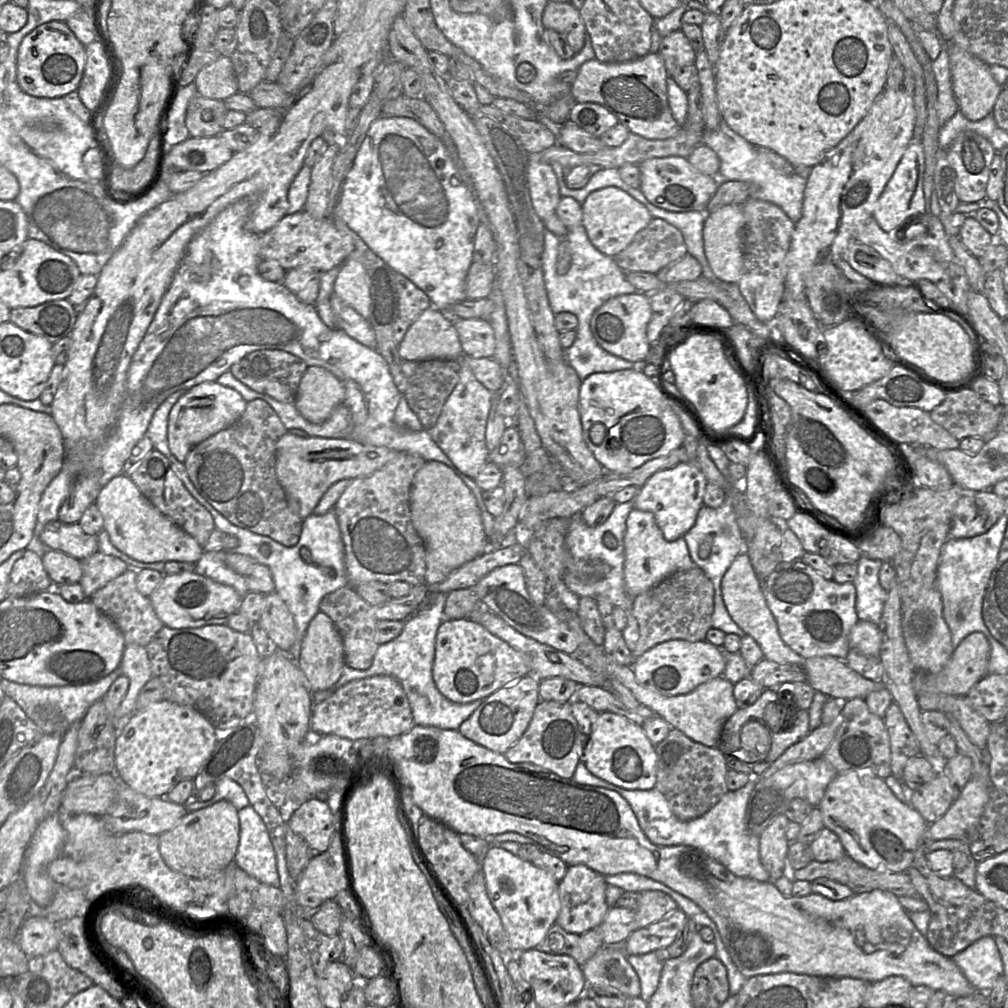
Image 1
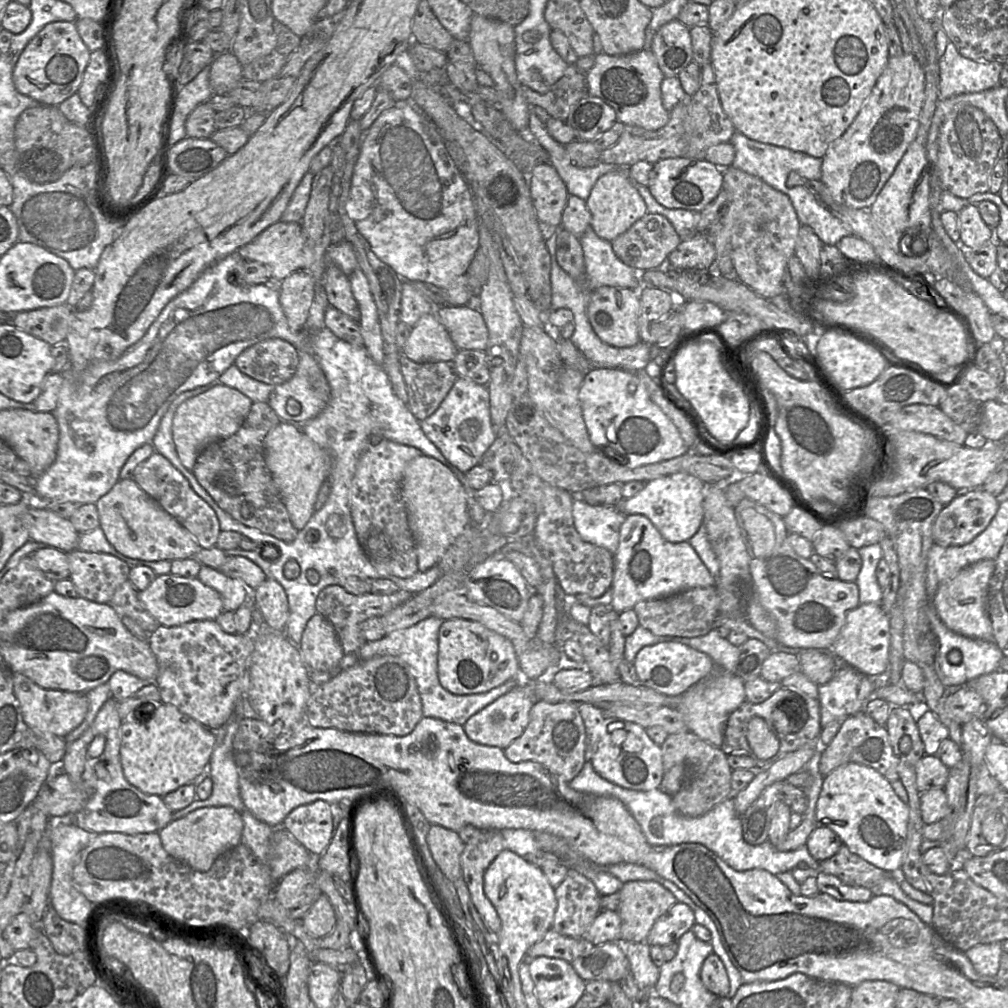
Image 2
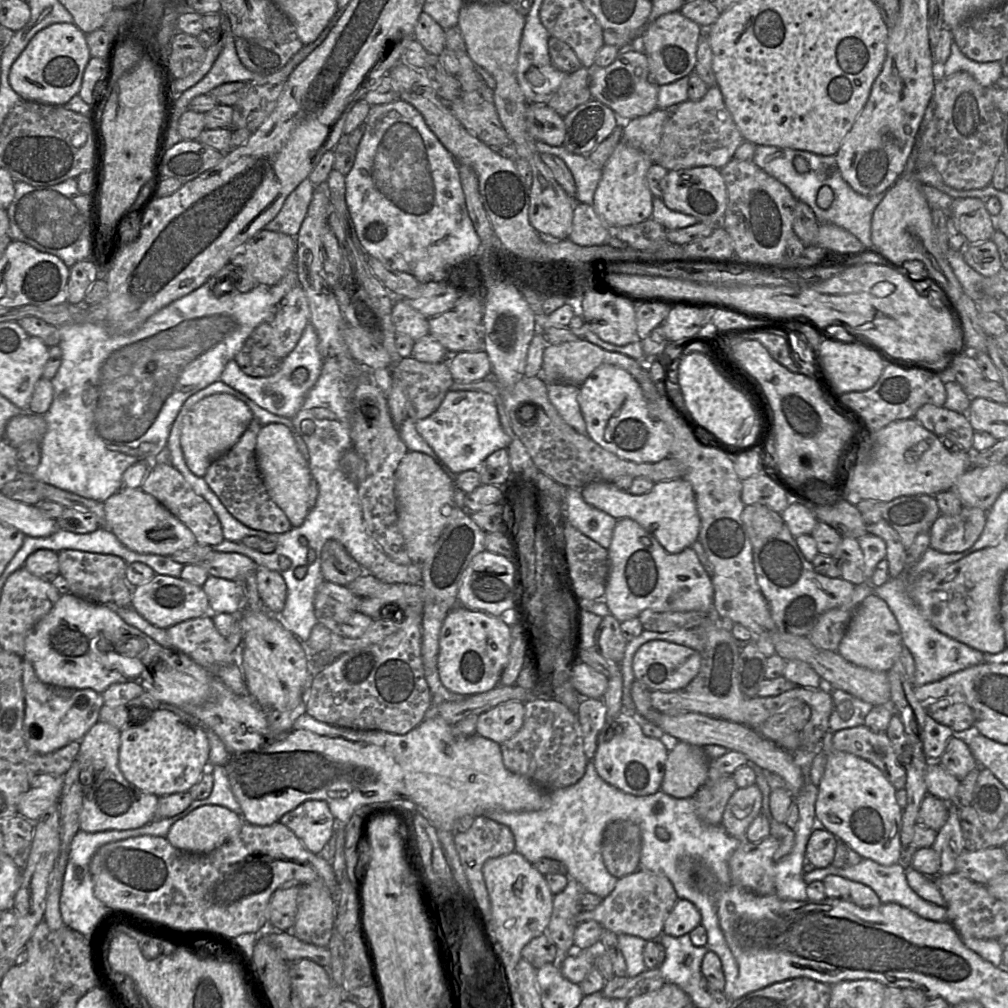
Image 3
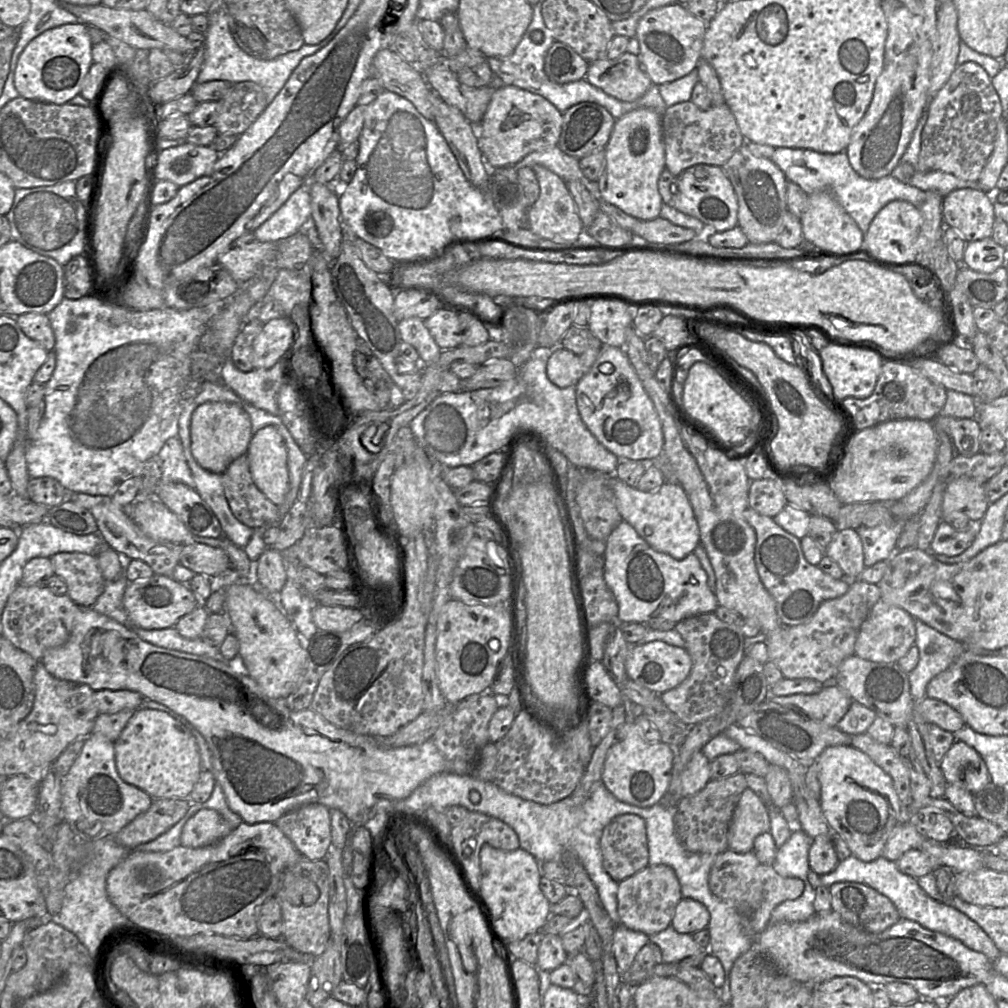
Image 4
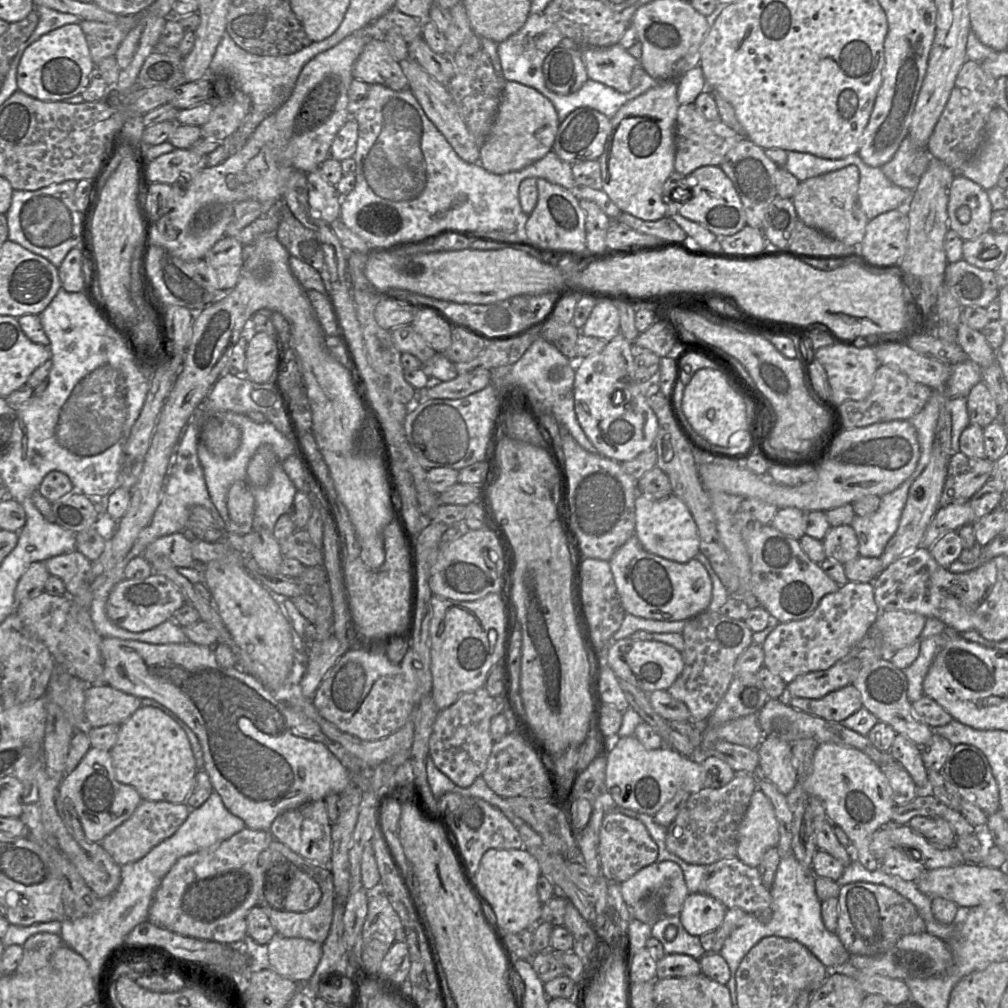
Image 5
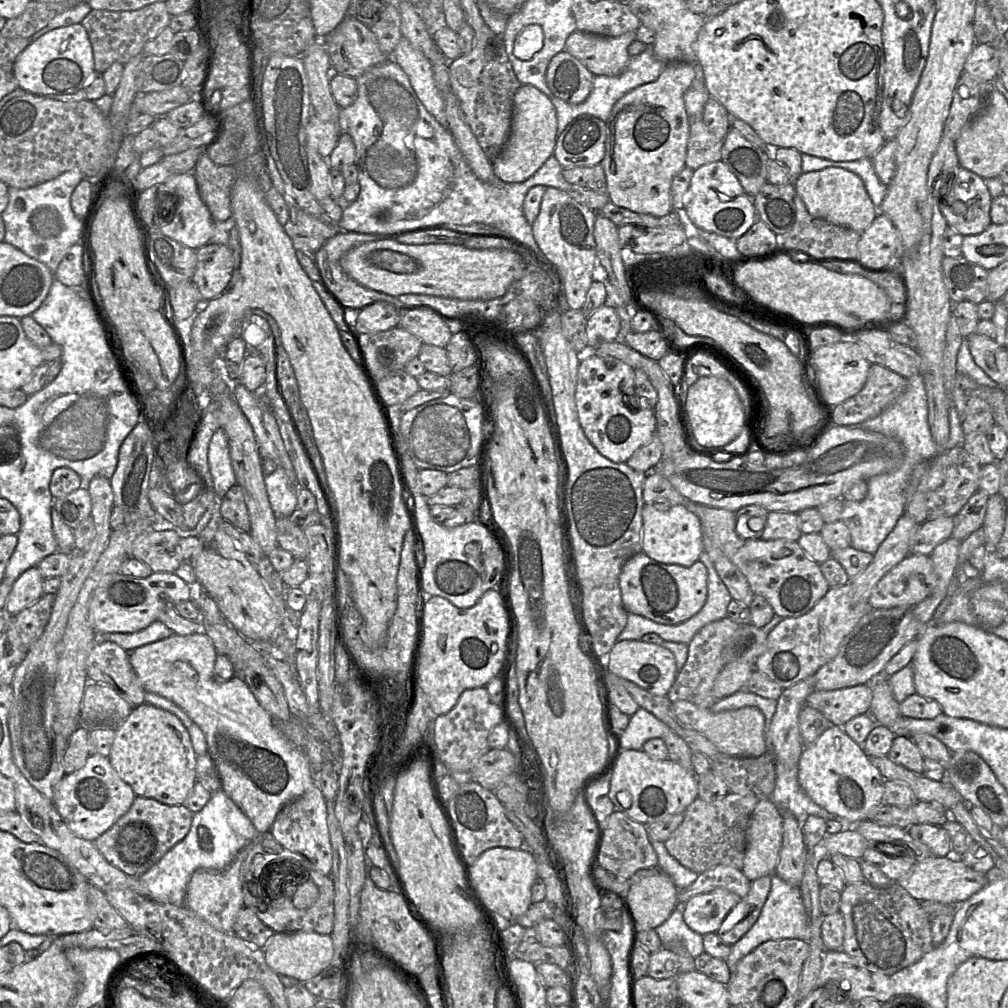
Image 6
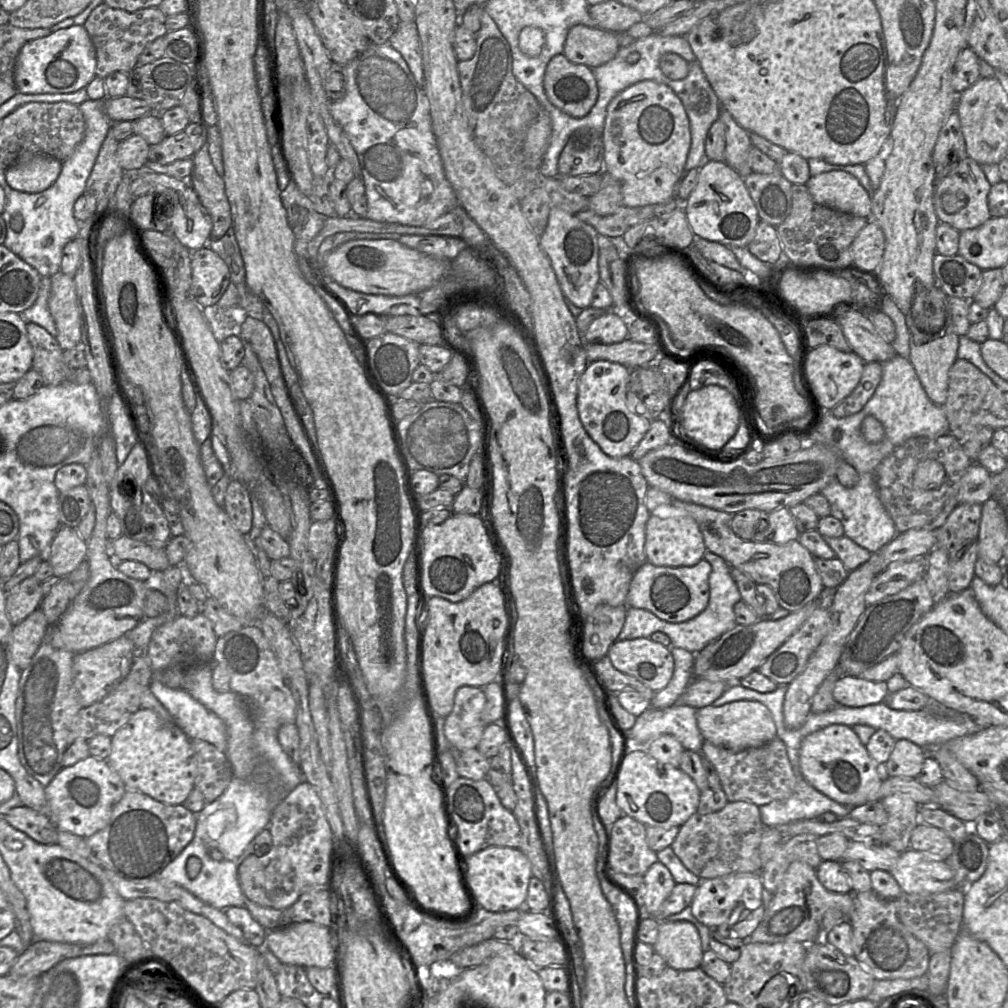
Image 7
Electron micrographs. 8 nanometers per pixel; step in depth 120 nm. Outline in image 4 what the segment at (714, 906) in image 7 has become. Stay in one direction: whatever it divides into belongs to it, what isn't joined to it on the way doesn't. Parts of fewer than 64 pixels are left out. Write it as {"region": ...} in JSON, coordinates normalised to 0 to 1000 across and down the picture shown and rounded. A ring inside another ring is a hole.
{"region":[[[677,890],[671,899],[666,919],[677,927],[688,927],[701,921],[704,906],[696,896]]]}

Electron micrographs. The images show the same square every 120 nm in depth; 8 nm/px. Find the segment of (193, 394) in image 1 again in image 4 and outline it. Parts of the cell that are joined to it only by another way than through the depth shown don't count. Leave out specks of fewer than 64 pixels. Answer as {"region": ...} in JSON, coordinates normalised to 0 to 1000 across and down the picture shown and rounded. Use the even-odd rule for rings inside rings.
{"region":[[[204,399],[196,403],[189,413],[189,448],[203,466],[220,470],[234,454],[245,449],[250,436],[246,410],[237,402],[227,399]]]}

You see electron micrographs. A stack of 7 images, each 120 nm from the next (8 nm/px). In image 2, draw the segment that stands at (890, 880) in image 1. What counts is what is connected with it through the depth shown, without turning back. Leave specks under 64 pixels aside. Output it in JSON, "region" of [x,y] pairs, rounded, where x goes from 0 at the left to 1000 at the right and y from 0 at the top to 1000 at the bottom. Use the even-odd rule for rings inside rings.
{"region":[[[836,836],[824,851],[812,855],[811,862],[813,865],[829,869],[838,877],[862,882],[886,868],[886,864],[871,861],[845,846]]]}

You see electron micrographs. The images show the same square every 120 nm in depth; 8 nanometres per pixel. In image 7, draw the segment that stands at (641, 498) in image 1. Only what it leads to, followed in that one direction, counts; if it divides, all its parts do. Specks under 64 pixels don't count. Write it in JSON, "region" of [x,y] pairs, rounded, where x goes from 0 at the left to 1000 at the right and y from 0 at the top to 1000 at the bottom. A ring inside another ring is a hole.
{"region":[[[646,510],[641,521],[640,548],[650,562],[687,563],[695,557],[701,544],[691,518],[686,513],[655,514]]]}

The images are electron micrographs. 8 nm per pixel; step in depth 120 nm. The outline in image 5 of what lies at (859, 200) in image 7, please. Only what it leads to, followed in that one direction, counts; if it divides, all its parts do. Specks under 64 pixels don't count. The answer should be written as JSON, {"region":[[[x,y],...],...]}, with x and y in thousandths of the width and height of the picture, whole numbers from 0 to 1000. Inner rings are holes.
{"region":[[[847,164],[793,181],[786,195],[792,217],[838,243],[851,245],[862,219],[851,200],[851,184],[852,170]]]}

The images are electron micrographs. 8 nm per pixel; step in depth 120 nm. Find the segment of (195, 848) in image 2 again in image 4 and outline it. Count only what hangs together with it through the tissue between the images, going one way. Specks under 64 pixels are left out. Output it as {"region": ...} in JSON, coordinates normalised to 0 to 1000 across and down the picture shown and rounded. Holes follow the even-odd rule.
{"region":[[[199,803],[183,818],[179,839],[198,841],[209,838],[230,823],[224,813],[213,804]]]}

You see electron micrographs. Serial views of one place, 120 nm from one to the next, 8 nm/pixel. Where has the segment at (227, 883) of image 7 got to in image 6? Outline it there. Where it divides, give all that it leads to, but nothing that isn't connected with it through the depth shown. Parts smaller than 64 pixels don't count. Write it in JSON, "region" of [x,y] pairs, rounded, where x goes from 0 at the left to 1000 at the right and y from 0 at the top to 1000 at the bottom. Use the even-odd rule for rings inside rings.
{"region":[[[218,783],[210,787],[199,804],[191,807],[185,829],[138,870],[146,880],[149,892],[172,898],[183,898],[188,873],[195,862],[223,862],[234,847],[247,838],[253,830],[254,822],[248,813]]]}

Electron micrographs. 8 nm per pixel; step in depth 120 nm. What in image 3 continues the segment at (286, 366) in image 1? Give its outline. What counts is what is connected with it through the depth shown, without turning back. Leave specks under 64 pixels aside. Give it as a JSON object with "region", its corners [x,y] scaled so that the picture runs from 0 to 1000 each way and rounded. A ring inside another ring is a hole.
{"region":[[[259,320],[234,351],[232,357],[243,371],[267,374],[278,366],[281,356],[276,355],[270,348],[269,332],[268,320]]]}

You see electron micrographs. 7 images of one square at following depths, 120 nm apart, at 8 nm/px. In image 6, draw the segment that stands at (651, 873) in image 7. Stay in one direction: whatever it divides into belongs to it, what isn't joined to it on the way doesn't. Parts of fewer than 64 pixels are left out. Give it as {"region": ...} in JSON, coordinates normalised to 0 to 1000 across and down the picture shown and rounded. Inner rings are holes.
{"region":[[[655,865],[626,878],[621,893],[634,923],[650,922],[672,900],[672,880],[662,867]]]}

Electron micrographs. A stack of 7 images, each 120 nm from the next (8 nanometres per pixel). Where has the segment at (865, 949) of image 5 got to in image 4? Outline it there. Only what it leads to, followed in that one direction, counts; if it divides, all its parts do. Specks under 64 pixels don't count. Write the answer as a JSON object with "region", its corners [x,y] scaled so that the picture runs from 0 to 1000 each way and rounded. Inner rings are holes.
{"region":[[[830,875],[822,880],[822,884],[824,902],[837,914],[860,925],[875,925],[894,912],[881,890],[858,877]]]}

